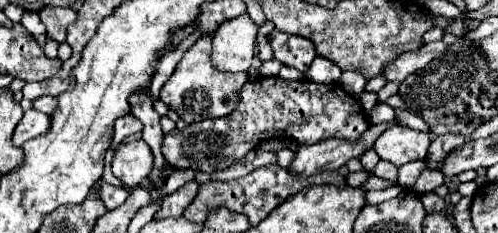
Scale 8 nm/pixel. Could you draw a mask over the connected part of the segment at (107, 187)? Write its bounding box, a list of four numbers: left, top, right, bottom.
[93,180,129,210]

